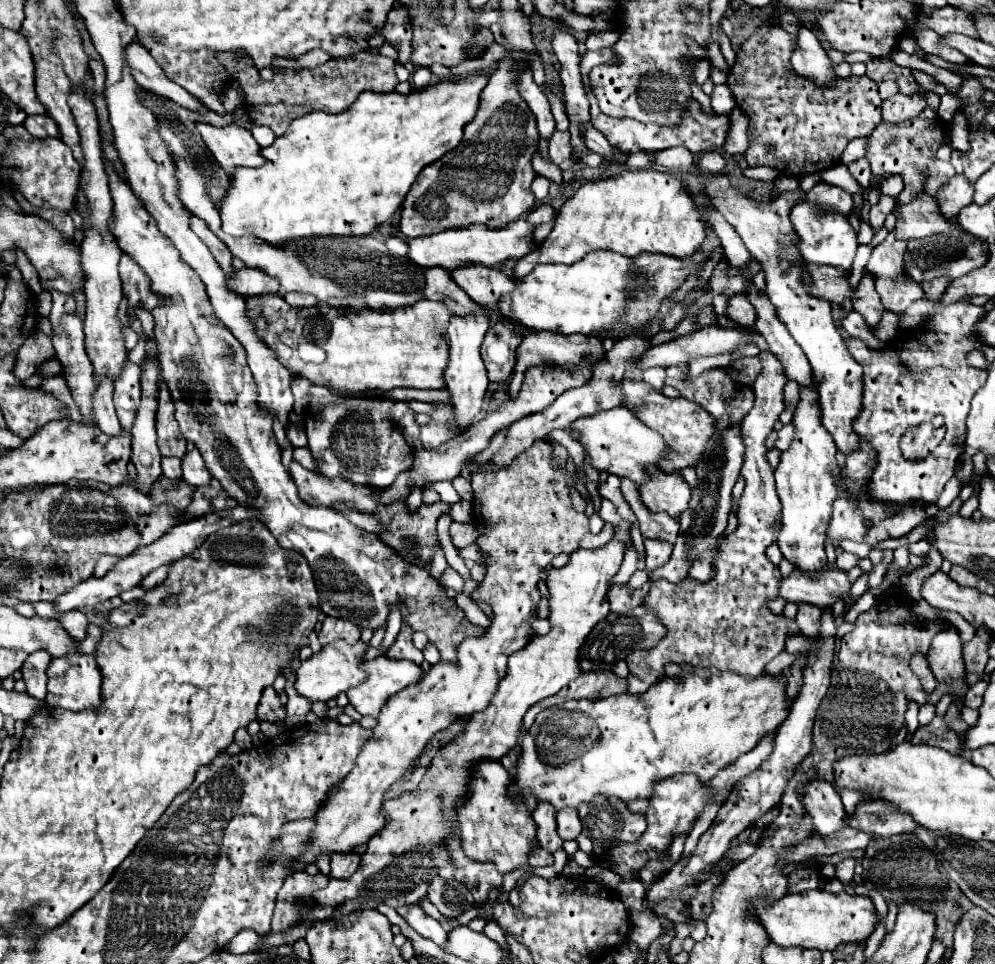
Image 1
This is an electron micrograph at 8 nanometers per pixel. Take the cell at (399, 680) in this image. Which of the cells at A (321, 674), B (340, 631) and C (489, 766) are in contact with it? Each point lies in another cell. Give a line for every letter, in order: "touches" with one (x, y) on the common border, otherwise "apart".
A: touches (362, 681)
B: apart
C: apart

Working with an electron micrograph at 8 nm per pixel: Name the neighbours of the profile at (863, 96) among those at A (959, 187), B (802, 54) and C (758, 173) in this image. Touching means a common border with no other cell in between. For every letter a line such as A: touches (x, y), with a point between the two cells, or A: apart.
A: apart
B: touches (810, 78)
C: touches (767, 166)

